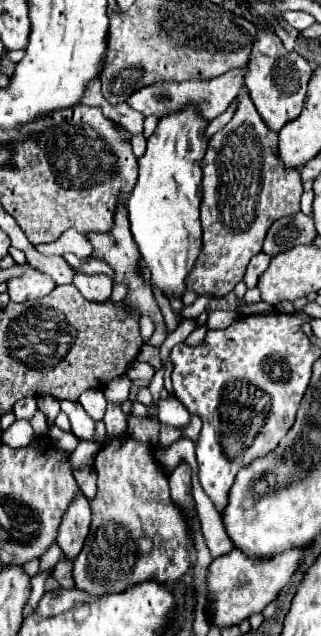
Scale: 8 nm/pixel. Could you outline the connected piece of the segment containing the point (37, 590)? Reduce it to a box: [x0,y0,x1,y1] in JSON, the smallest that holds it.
[24,570,52,616]

